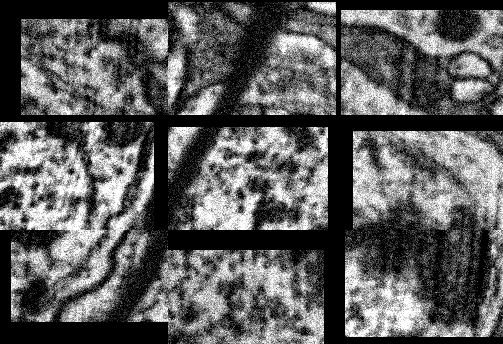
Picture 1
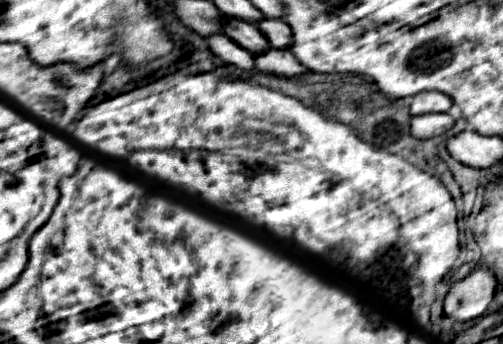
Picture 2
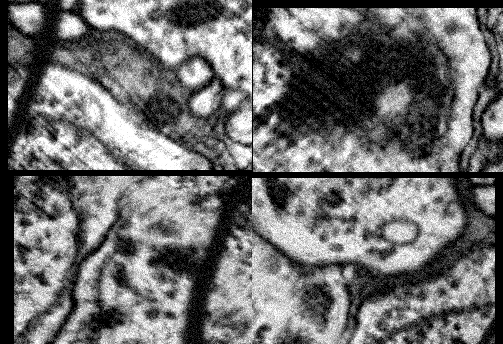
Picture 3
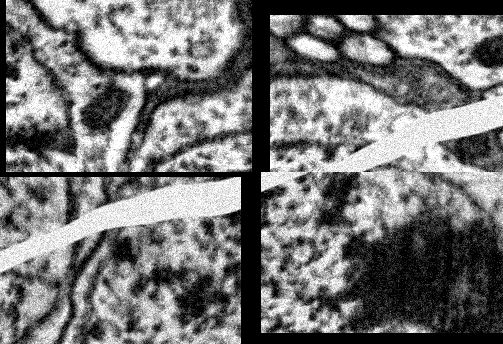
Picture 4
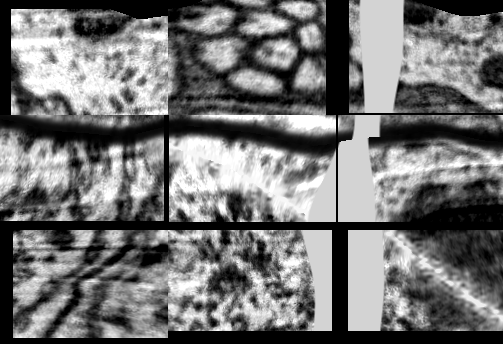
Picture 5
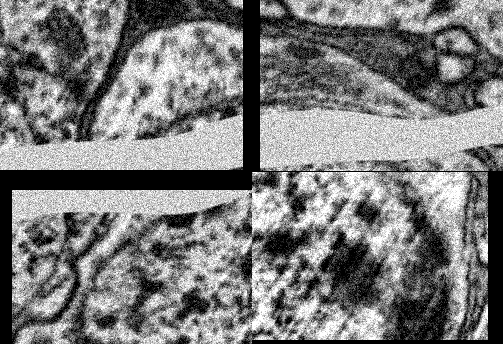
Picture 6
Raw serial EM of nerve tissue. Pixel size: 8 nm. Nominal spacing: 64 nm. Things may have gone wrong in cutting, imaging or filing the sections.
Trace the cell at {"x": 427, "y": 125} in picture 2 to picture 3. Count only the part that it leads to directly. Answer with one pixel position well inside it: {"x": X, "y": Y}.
{"x": 207, "y": 101}

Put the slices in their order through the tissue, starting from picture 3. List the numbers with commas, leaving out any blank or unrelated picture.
3, 4, 5, 2, 1, 6

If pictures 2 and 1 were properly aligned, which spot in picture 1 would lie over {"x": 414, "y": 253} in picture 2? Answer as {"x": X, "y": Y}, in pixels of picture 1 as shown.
{"x": 488, "y": 220}

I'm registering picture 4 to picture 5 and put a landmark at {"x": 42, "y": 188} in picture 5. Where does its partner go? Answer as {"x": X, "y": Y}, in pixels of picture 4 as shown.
{"x": 40, "y": 131}

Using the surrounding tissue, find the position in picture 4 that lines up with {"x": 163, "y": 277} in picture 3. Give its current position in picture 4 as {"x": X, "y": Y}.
{"x": 145, "y": 290}

